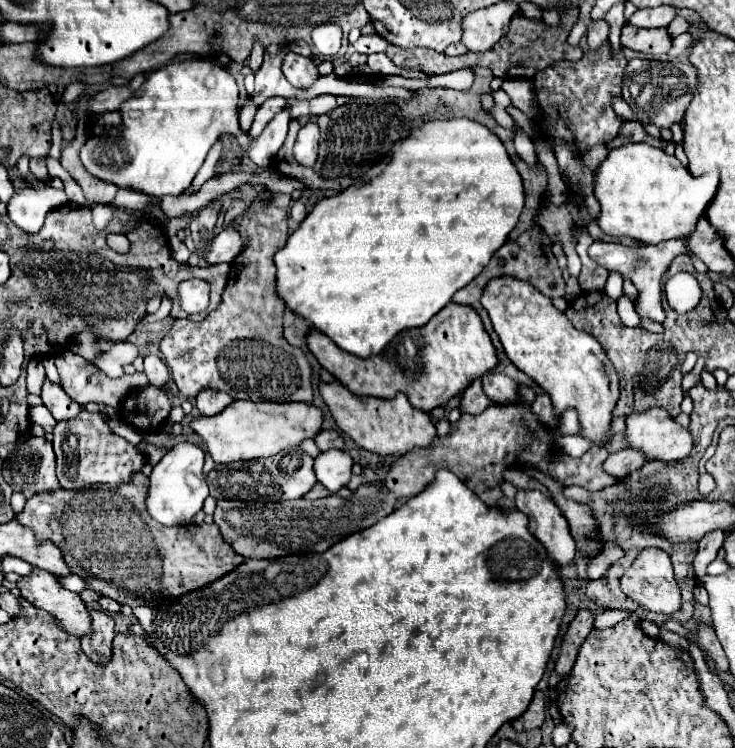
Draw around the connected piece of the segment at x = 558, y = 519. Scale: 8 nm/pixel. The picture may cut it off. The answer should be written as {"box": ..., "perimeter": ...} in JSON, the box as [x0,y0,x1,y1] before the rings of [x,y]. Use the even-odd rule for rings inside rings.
{"box":[515,491,577,567],"perimeter":[[[517,491],[515,503],[529,519],[529,533],[545,547],[549,559],[559,567],[569,565],[577,553],[577,545],[561,509],[539,491]]]}

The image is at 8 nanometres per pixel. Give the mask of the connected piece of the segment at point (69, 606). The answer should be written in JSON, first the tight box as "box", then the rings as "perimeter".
{"box":[17,567,91,637],"perimeter":[[[33,567],[29,575],[23,575],[17,581],[17,587],[23,599],[59,619],[67,633],[75,633],[79,637],[89,633],[91,619],[85,603],[77,593],[67,591],[61,585],[59,577],[51,575],[49,571]]]}

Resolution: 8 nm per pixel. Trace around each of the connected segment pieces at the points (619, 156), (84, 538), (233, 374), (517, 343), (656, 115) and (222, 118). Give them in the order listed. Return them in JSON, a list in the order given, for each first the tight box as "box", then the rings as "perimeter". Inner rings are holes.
[{"box":[593,143,719,245],"perimeter":[[[627,143],[611,149],[595,171],[593,193],[601,205],[595,221],[603,233],[613,237],[625,235],[639,243],[655,245],[667,239],[681,239],[693,231],[695,221],[715,195],[717,183],[719,173],[715,171],[695,179],[677,157],[647,143]]]},{"box":[15,473,245,607],"perimeter":[[[135,473],[129,483],[103,485],[103,491],[43,491],[27,499],[15,519],[31,527],[37,537],[51,539],[71,565],[71,571],[85,577],[95,589],[123,605],[137,607],[139,601],[153,601],[157,595],[175,599],[223,573],[245,559],[223,539],[215,523],[189,527],[163,527],[143,507],[147,477]]]},{"box":[159,191,313,401],"perimeter":[[[259,191],[253,199],[251,207],[239,221],[239,233],[247,239],[247,247],[233,259],[231,273],[227,287],[223,291],[221,303],[215,311],[211,311],[201,323],[193,323],[189,319],[177,319],[171,331],[163,337],[159,349],[171,375],[175,379],[177,389],[193,399],[203,389],[219,389],[229,393],[233,399],[251,399],[251,401],[313,401],[313,385],[311,375],[313,369],[305,357],[305,353],[287,343],[283,337],[283,311],[285,305],[275,297],[275,265],[273,255],[281,249],[289,237],[289,209],[291,209],[291,195],[285,193],[271,193],[269,199],[263,199],[265,193]]]},{"box":[481,275,619,443],"perimeter":[[[511,275],[491,279],[481,295],[481,305],[491,317],[507,357],[553,399],[555,413],[575,407],[581,421],[581,435],[603,443],[611,425],[611,411],[619,399],[619,377],[597,339],[577,331],[565,313],[553,307],[529,281]]]},{"box":[621,59,701,127],"perimeter":[[[629,59],[623,79],[621,79],[621,93],[641,123],[653,123],[657,127],[671,127],[671,123],[681,121],[699,85],[701,85],[699,75],[689,61]]]},{"box":[81,51,239,195],"perimeter":[[[213,51],[211,55],[193,55],[185,57],[179,63],[169,63],[157,71],[153,71],[139,93],[127,99],[121,105],[123,113],[123,133],[111,133],[111,137],[91,137],[81,149],[81,161],[85,169],[117,187],[131,187],[143,191],[147,195],[181,195],[197,175],[203,165],[209,149],[215,141],[219,141],[225,133],[237,135],[237,105],[239,105],[239,87],[235,83],[233,73],[227,65],[219,61],[221,53]]]}]

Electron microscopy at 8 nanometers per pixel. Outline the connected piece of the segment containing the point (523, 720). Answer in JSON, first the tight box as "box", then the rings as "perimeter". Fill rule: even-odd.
{"box":[511,689,545,731],"perimeter":[[[537,689],[527,711],[521,717],[513,719],[511,725],[515,727],[515,731],[529,731],[529,729],[541,727],[543,719],[545,719],[545,693],[541,689]]]}

